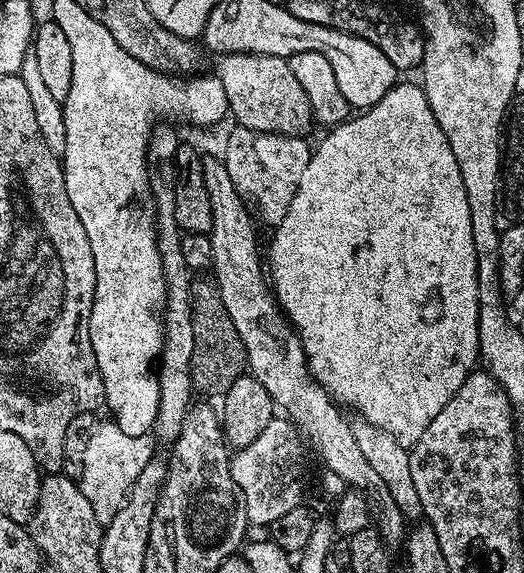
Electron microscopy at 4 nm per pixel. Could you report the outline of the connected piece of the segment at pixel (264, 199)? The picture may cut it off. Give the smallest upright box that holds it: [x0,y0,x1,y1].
[221,127,313,227]

